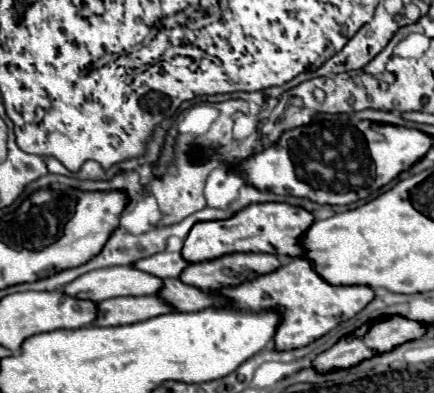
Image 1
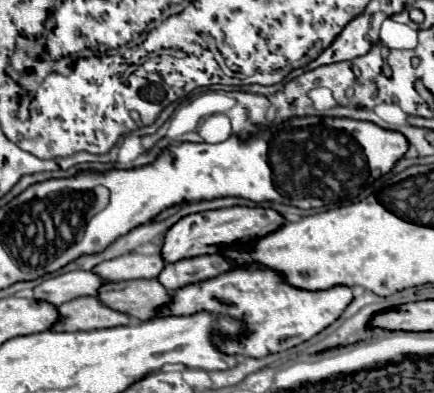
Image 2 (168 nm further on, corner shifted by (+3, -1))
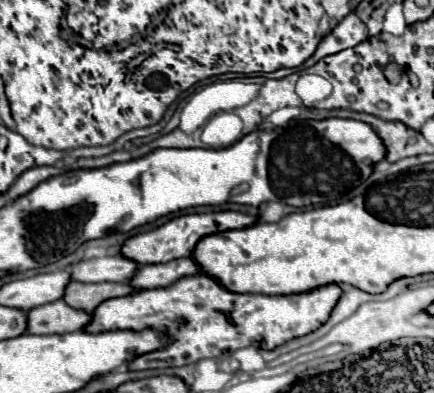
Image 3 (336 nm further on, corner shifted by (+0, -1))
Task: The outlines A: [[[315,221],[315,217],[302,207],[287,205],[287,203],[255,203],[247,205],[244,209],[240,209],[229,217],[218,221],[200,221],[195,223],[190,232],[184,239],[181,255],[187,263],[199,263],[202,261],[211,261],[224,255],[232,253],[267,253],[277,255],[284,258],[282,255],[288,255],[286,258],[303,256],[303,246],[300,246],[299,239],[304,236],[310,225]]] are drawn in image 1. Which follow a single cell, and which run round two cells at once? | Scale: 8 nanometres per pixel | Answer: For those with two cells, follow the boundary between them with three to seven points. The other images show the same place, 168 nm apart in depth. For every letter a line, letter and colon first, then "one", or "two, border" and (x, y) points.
A: one

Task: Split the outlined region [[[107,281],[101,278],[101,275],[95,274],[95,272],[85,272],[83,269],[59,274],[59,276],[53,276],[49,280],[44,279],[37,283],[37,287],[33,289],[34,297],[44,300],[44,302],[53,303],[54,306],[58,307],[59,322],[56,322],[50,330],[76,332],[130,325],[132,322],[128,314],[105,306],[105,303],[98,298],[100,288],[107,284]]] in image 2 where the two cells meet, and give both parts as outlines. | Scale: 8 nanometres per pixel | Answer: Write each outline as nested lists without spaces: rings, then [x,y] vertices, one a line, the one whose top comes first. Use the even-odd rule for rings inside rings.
[[[85,269],[75,270],[75,272],[53,276],[49,280],[42,280],[37,283],[33,292],[36,299],[53,303],[58,307],[75,298],[98,297],[100,288],[107,284],[107,281],[95,272],[85,272]]]
[[[81,297],[58,306],[59,322],[50,330],[56,332],[88,331],[130,325],[124,311],[105,306],[98,297]]]

